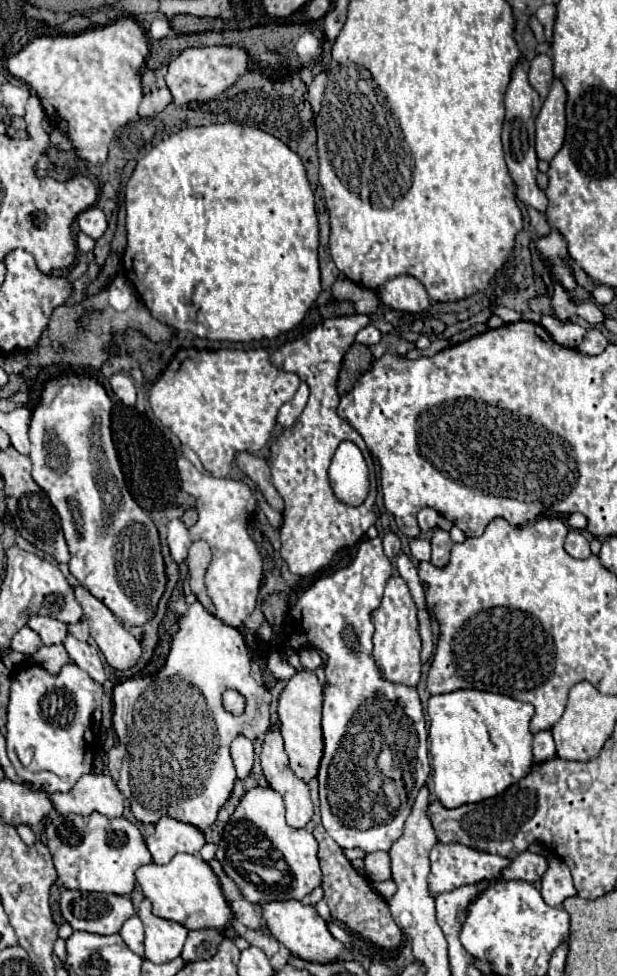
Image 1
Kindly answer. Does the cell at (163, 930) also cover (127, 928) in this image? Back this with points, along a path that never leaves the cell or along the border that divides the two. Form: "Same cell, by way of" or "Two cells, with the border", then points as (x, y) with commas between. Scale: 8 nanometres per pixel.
Two cells, with the border (137, 915), (142, 920), (143, 928), (145, 931), (145, 958)

